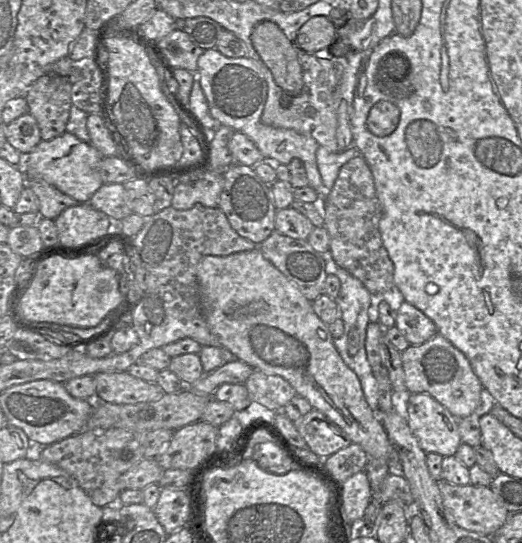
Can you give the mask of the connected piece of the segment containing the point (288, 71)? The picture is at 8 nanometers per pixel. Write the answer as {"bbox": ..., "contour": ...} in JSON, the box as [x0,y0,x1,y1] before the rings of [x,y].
{"bbox":[251,21,303,94],"contour":[[[272,21],[258,23],[251,34],[251,42],[264,64],[270,69],[277,85],[288,94],[297,94],[303,86],[303,75],[297,52],[281,28]]]}

